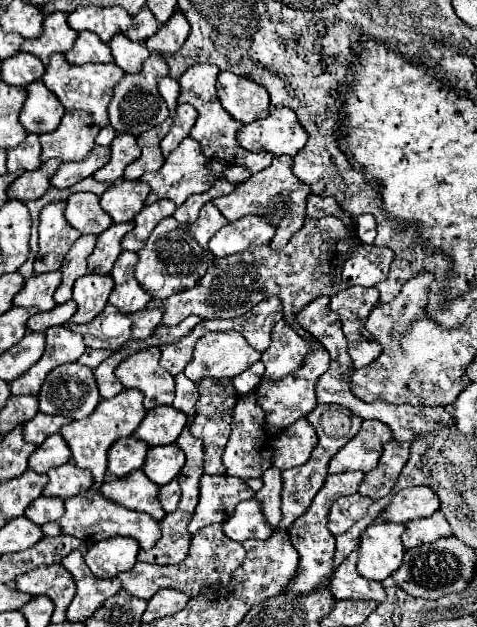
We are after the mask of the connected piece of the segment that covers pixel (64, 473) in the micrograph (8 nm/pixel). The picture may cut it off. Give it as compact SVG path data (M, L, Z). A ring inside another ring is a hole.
M63 464L55 466L47 472L49 482L43 488L43 496L57 496L57 498L71 498L91 488L91 474L85 470L79 470L75 464Z

